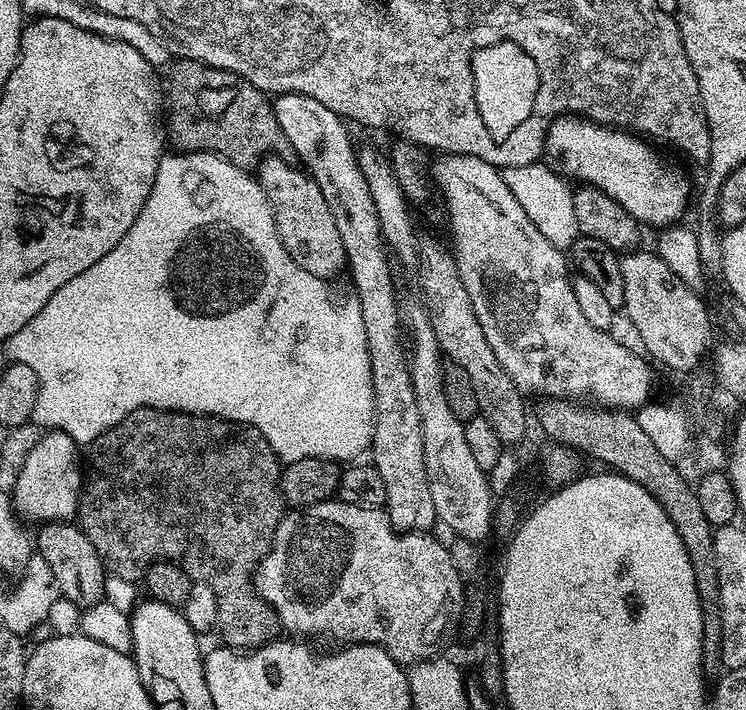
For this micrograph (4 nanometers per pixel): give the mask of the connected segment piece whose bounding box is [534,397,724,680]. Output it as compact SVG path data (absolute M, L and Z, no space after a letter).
M549 397L539 401L534 412L541 430L555 443L583 452L604 463L605 467L631 481L638 482L662 506L666 516L673 522L682 544L686 548L694 573L695 589L698 591L699 606L702 607L702 658L705 677L719 679L724 667L721 662L722 616L719 597L717 562L714 557L713 534L715 529L706 521L699 505L693 485L684 478L678 466L668 460L653 445L636 418L621 409L607 409L603 406L587 406L570 398Z

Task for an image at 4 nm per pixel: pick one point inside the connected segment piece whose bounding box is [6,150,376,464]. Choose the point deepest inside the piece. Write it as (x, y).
(199, 309)

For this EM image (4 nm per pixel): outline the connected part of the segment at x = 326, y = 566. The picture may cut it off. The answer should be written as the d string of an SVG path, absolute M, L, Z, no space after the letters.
M339 498L323 500L305 508L292 508L285 511L284 517L278 522L278 530L272 539L272 548L264 555L262 562L256 567L254 577L256 591L278 614L280 627L285 633L296 638L312 638L308 636L321 636L324 640L337 640L337 645L349 644L377 644L384 648L401 666L411 666L437 655L440 648L440 639L444 631L456 632L460 616L464 612L465 581L456 569L456 564L451 560L449 549L432 537L432 534L419 532L398 532L390 522L384 508L363 508L354 506L350 502L342 502Z

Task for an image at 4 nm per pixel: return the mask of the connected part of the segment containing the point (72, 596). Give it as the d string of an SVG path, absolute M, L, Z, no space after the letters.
M57 522L45 524L35 533L34 548L46 563L56 579L56 586L61 597L64 596L72 604L77 604L77 609L83 610L97 604L104 597L104 579L106 569L102 558L98 558L98 550L90 543L90 538L72 522Z

